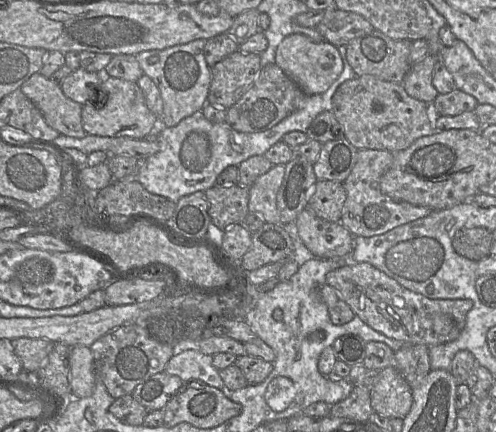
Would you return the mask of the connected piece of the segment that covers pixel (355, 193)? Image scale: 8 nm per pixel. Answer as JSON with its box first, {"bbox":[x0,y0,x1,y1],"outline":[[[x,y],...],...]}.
{"bbox":[340,149,432,237],"outline":[[[361,149],[358,151],[357,162],[343,183],[347,199],[340,221],[354,237],[381,235],[432,212],[427,207],[394,201],[381,191],[380,179],[391,166],[393,158],[394,153],[386,150]]]}

